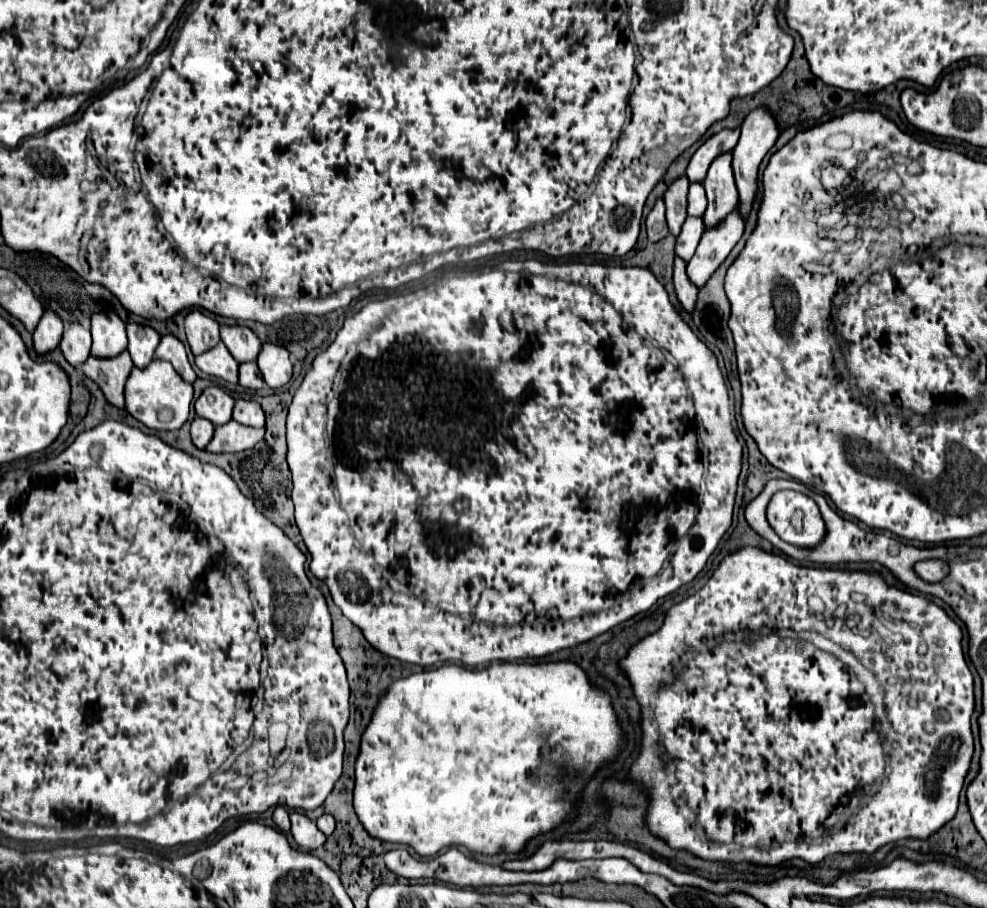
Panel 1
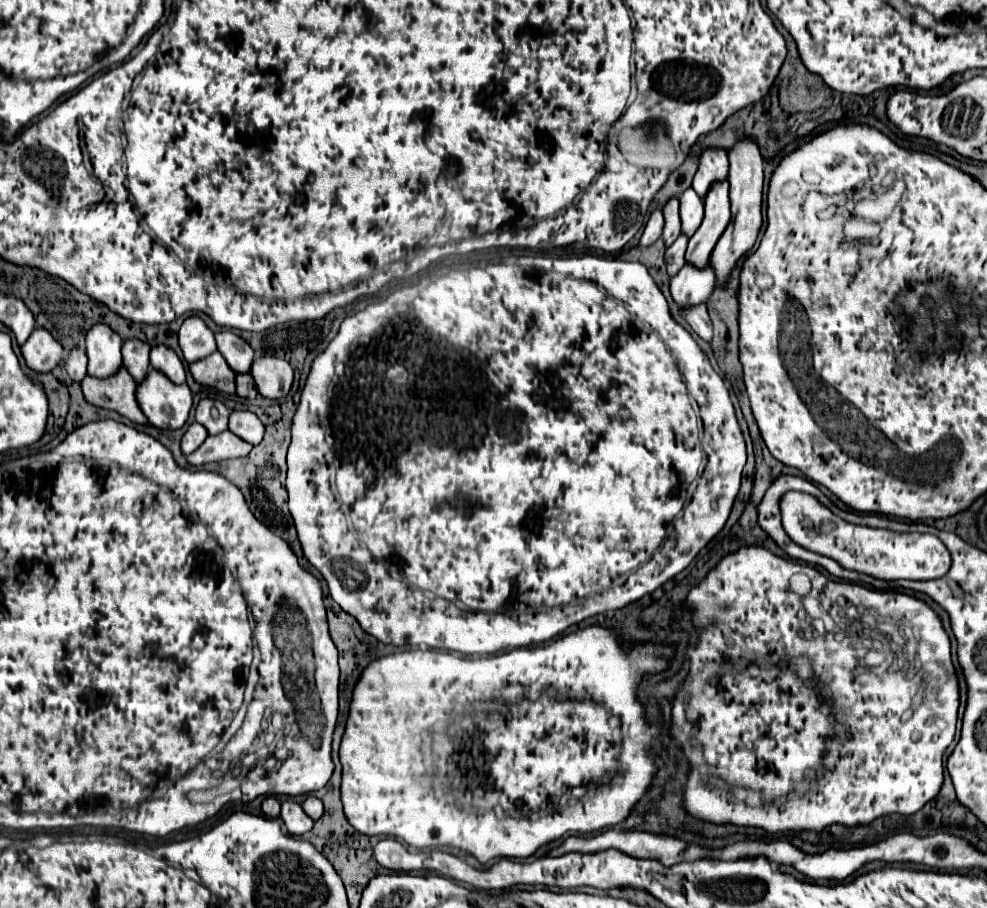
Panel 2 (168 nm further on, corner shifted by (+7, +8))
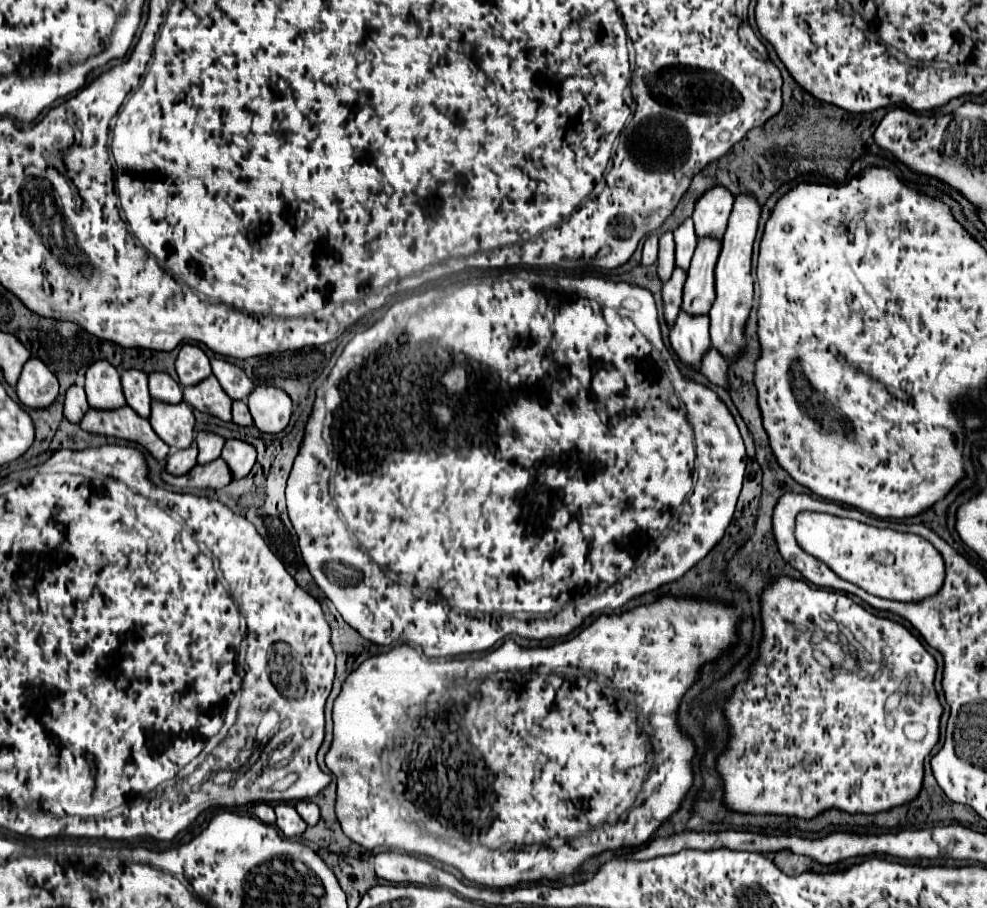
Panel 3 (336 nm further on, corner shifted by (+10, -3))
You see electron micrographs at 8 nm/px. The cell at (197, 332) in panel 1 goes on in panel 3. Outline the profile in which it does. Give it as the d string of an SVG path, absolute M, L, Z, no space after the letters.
M185 343L181 347L175 367L177 367L177 375L183 387L195 385L211 375L209 357L205 355L205 351L199 345L191 345L191 343Z

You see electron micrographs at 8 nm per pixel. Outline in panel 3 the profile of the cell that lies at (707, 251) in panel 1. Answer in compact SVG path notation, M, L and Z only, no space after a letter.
M679 311L677 321L671 327L671 347L687 365L699 367L701 357L709 347L709 315L689 315Z

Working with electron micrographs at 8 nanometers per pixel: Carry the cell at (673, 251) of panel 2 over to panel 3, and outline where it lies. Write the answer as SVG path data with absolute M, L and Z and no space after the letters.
M675 267L671 279L663 283L665 319L667 319L667 325L669 325L669 327L671 327L673 321L677 319L677 313L679 313L679 307L681 307L681 291L683 291L685 279L687 279L687 273L685 273L681 267Z

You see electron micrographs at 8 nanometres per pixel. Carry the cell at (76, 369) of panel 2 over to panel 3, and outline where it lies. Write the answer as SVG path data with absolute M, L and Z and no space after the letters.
M71 385L65 393L65 417L73 423L79 423L81 421L81 415L85 413L85 407L89 407L87 403L87 397L85 397L85 391L83 387L79 385Z

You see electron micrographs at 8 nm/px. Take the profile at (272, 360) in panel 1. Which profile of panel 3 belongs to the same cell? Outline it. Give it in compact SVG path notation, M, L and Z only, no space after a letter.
M257 385L247 397L253 423L263 433L277 433L287 427L291 417L291 397L275 385Z

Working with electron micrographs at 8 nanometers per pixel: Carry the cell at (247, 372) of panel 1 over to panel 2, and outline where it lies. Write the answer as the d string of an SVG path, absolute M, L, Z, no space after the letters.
M238 374L236 376L236 396L246 398L246 400L254 400L256 398L256 386L250 374Z

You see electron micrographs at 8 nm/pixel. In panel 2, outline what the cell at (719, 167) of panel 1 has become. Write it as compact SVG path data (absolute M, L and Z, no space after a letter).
M716 182L706 200L706 214L696 230L696 234L688 242L686 250L686 262L690 262L696 268L706 268L710 264L712 248L716 246L718 238L726 230L730 222L730 200L728 200L728 182Z

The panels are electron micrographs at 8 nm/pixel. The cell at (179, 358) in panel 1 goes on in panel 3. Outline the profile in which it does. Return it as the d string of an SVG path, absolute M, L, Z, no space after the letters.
M169 373L149 375L149 391L151 391L151 397L157 401L165 401L165 403L183 401L183 391L181 391L179 383L175 383L171 379Z

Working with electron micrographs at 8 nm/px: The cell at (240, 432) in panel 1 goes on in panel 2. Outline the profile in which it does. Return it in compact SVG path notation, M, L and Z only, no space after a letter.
M226 430L218 436L208 436L206 442L196 452L186 456L186 460L188 460L190 466L204 466L204 464L210 464L210 462L248 456L250 450L252 450L250 444L246 444L244 440L234 436L230 430Z

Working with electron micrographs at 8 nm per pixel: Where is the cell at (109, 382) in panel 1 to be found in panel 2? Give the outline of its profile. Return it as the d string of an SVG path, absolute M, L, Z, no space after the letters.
M124 366L120 368L118 374L106 380L86 376L82 380L82 394L88 400L88 404L96 408L114 410L136 424L150 424L144 412L140 412L136 400L136 382L132 380L132 376Z

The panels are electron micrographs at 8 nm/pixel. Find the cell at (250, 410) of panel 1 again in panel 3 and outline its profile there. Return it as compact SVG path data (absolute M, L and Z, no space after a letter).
M229 439L223 447L221 457L229 463L233 477L239 479L239 477L245 477L251 471L255 457L257 457L257 449L243 439Z

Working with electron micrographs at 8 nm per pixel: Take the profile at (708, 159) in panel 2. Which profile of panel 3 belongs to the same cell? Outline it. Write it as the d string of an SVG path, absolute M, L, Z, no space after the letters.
M715 185L707 189L695 203L693 223L697 237L721 237L733 207L733 195L727 187Z

